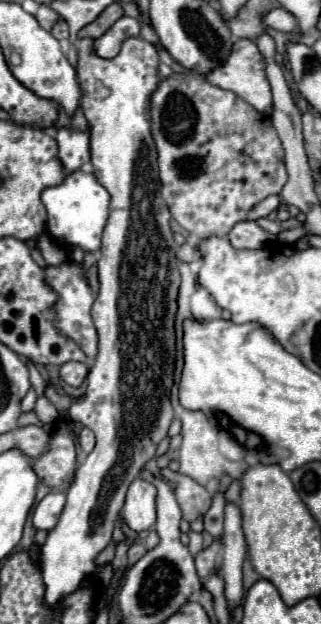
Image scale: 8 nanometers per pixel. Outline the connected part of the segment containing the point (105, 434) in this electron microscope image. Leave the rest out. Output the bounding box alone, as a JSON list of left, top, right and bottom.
[40,37,178,607]

